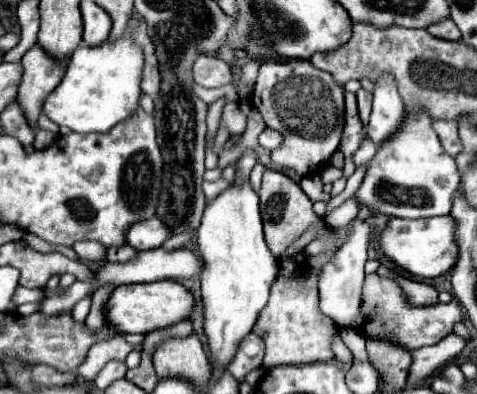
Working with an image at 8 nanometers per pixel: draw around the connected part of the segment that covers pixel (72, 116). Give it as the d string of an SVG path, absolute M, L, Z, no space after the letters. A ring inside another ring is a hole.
M131 17L129 31L115 43L103 43L99 47L79 45L73 51L69 71L43 101L43 113L53 123L65 125L75 133L105 133L131 115L139 103L139 77L143 67L143 53L129 35L137 23Z

